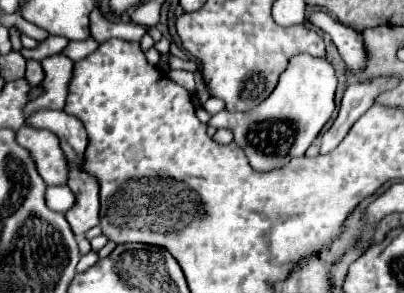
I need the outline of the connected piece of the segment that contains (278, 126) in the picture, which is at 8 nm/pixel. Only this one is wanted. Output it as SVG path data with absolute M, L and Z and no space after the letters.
M294 55L266 101L244 113L220 111L212 115L208 126L232 129L234 141L244 149L250 165L256 171L270 171L286 165L290 157L300 157L306 153L310 143L332 117L336 85L338 79L334 67L326 57Z

